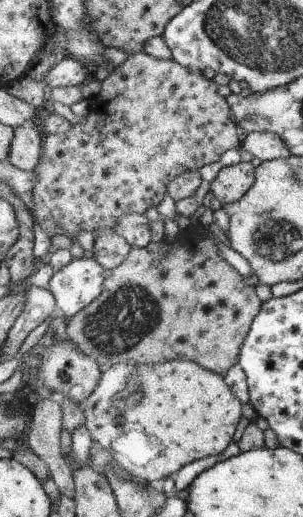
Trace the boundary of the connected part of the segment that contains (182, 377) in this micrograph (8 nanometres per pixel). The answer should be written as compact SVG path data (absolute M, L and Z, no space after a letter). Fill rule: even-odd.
M173 359L157 364L127 365L121 363L112 366L107 372L103 373L99 387L90 398L81 404L81 407L83 408L83 415L85 415L84 426L89 431L92 442L111 452L113 461L119 463L119 467L123 467L123 471L127 471L127 475L132 481L147 484L160 479L165 480L168 476L172 477L182 467L196 460L223 453L227 449L227 445L231 443L231 439L237 431L237 423L241 419L241 401L227 387L224 377L216 372L209 371L207 368L200 367L196 362L183 359Z

